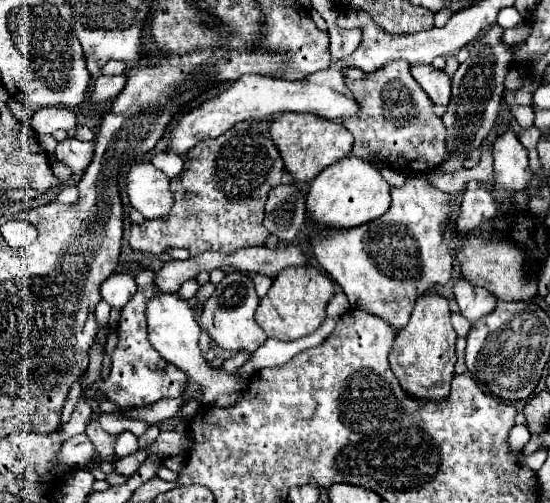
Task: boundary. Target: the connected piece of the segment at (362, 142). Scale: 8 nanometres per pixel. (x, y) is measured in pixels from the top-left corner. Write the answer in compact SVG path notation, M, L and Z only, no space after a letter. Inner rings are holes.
M393 61L383 65L383 69L377 69L373 73L367 73L365 79L361 81L347 81L347 87L351 89L355 101L361 105L361 115L357 115L353 121L341 121L355 137L353 145L353 155L375 161L379 155L385 163L389 163L393 169L401 173L425 173L435 169L443 159L445 159L445 127L441 125L441 117L433 113L433 103L427 97L427 93L415 83L413 75L409 73L409 63L407 61Z

